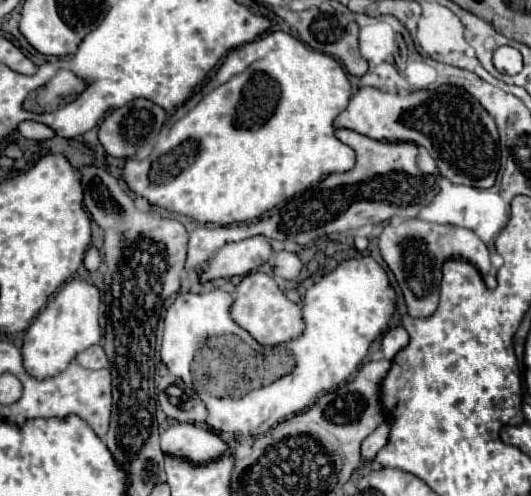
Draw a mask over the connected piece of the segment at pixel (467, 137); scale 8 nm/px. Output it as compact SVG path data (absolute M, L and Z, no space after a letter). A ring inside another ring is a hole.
M440 86L438 90L418 90L406 96L388 94L378 88L360 88L346 110L334 120L334 128L348 128L386 142L416 142L424 146L438 162L440 174L454 184L490 188L500 170L498 132L492 116L466 90ZM444 96L444 104L442 104Z

